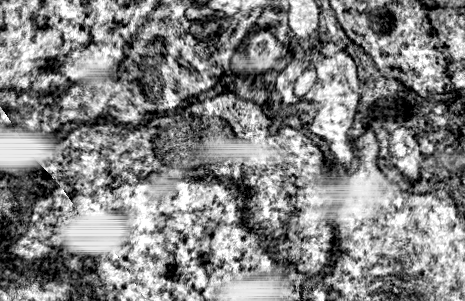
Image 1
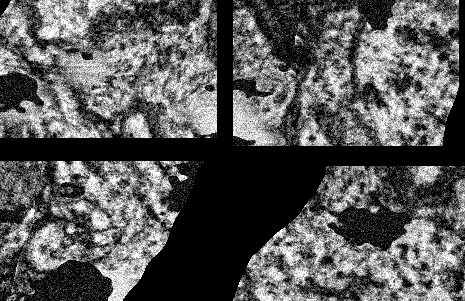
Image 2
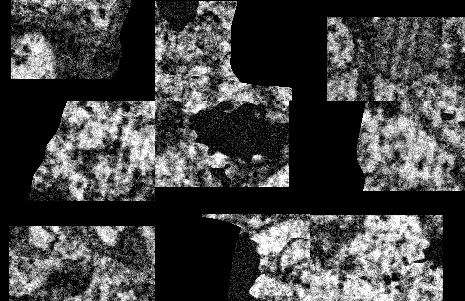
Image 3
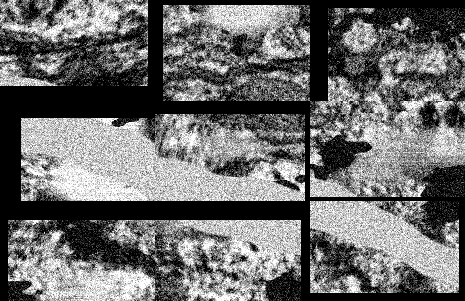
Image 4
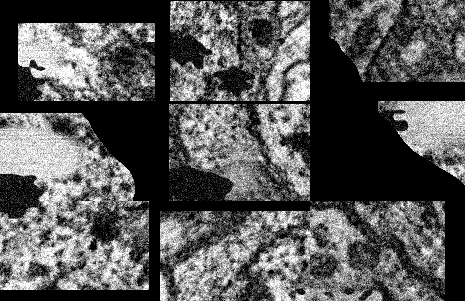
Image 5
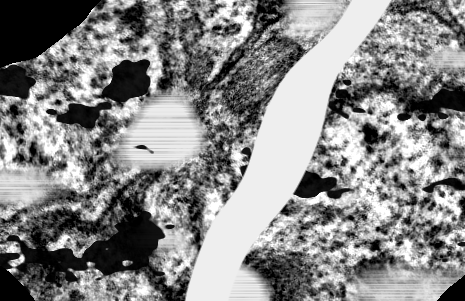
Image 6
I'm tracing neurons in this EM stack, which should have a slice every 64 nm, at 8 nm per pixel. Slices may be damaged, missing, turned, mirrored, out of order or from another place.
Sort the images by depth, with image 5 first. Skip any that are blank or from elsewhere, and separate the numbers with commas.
5, 6, 1, 4, 2, 3

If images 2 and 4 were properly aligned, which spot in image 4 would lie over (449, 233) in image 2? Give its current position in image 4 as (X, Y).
(186, 257)

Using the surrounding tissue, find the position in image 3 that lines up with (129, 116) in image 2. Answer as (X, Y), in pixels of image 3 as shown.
(118, 230)

